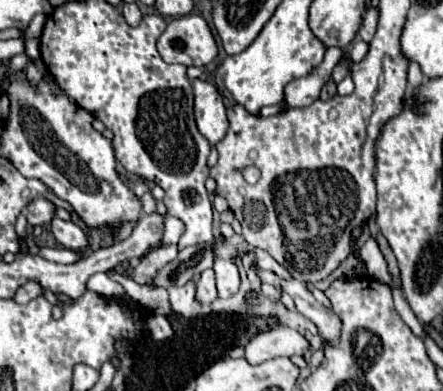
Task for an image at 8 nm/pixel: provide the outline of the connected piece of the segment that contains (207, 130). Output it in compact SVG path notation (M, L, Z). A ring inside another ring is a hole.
M196 79L192 87L194 87L194 117L198 131L208 139L210 145L216 145L228 131L224 101L218 89L208 81Z

